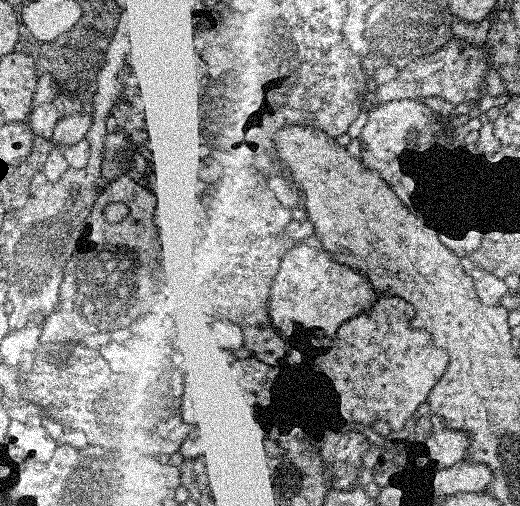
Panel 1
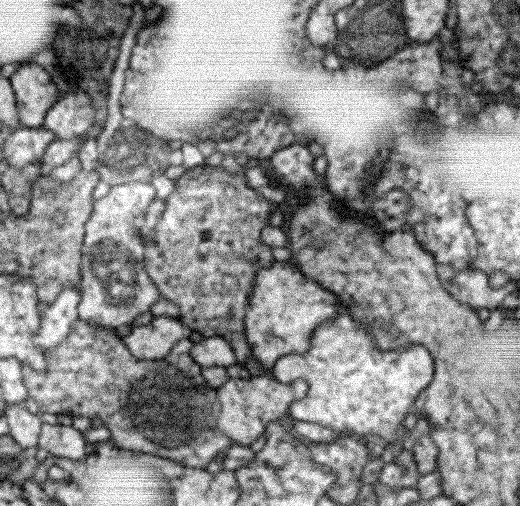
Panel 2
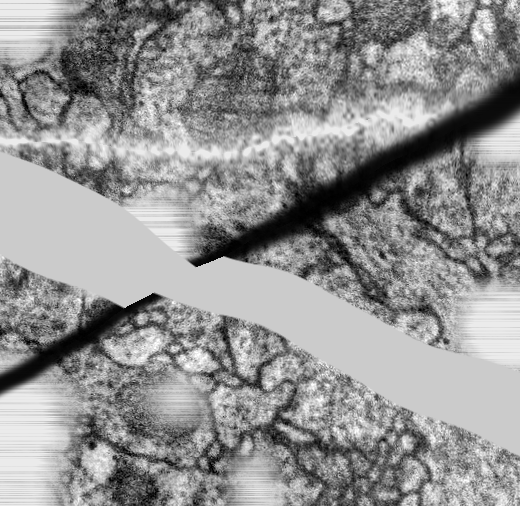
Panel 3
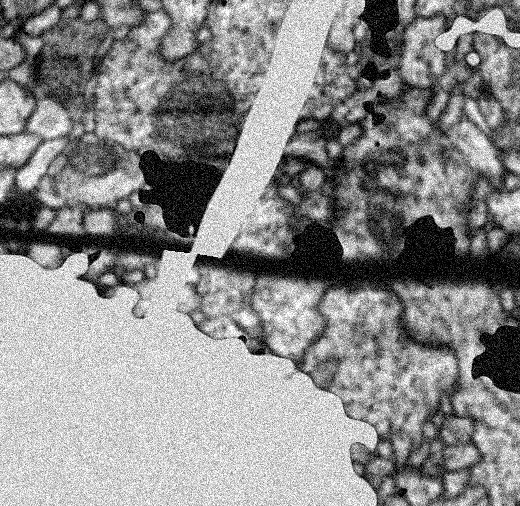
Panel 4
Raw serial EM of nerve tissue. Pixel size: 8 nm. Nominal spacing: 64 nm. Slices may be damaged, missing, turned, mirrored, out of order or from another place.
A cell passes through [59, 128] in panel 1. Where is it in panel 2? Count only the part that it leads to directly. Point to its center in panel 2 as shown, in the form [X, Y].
[60, 151]

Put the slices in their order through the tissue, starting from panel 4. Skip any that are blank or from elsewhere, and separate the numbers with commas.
4, 3, 2, 1

